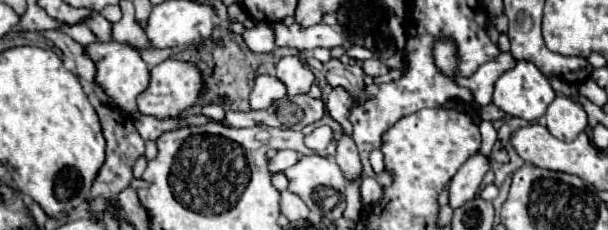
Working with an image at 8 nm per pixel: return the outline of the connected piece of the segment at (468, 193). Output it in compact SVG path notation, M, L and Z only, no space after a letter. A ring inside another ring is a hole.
M480 153L470 157L458 173L452 177L450 187L448 187L448 205L452 209L462 207L466 201L474 199L478 193L478 187L488 171L488 159Z

